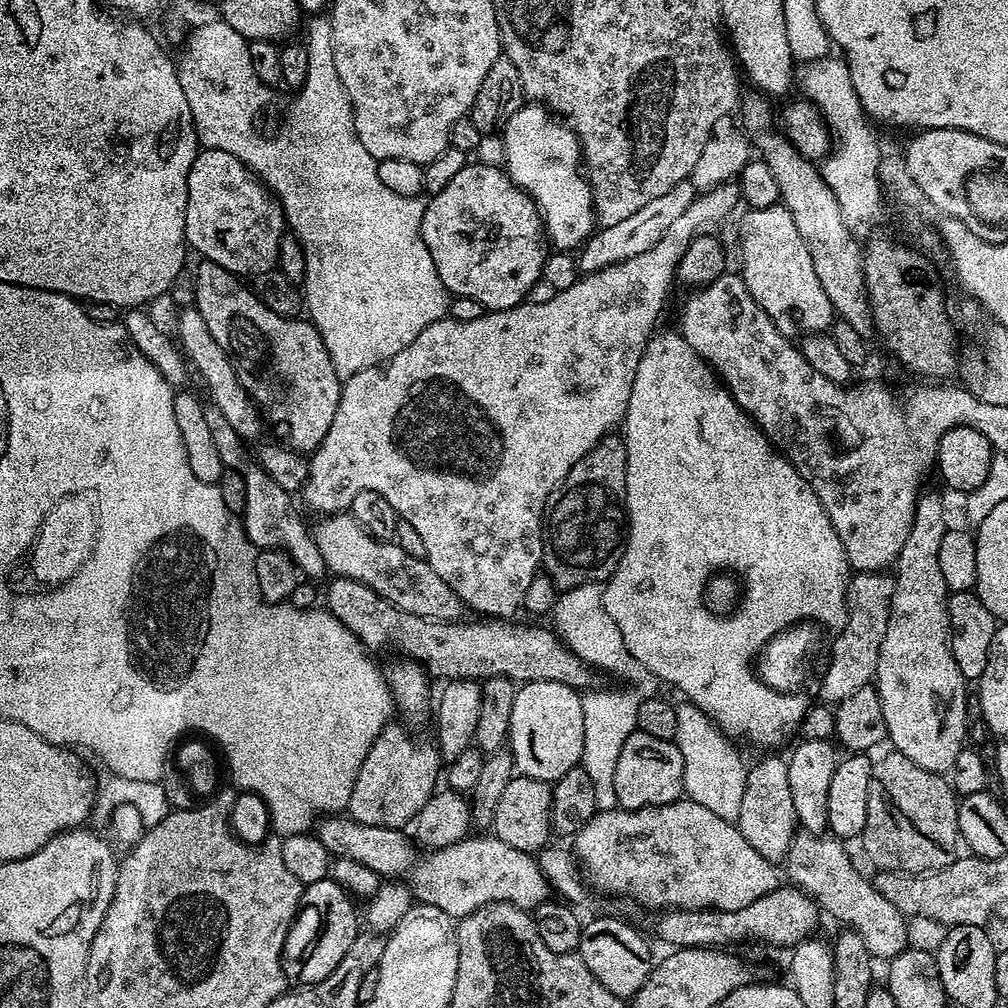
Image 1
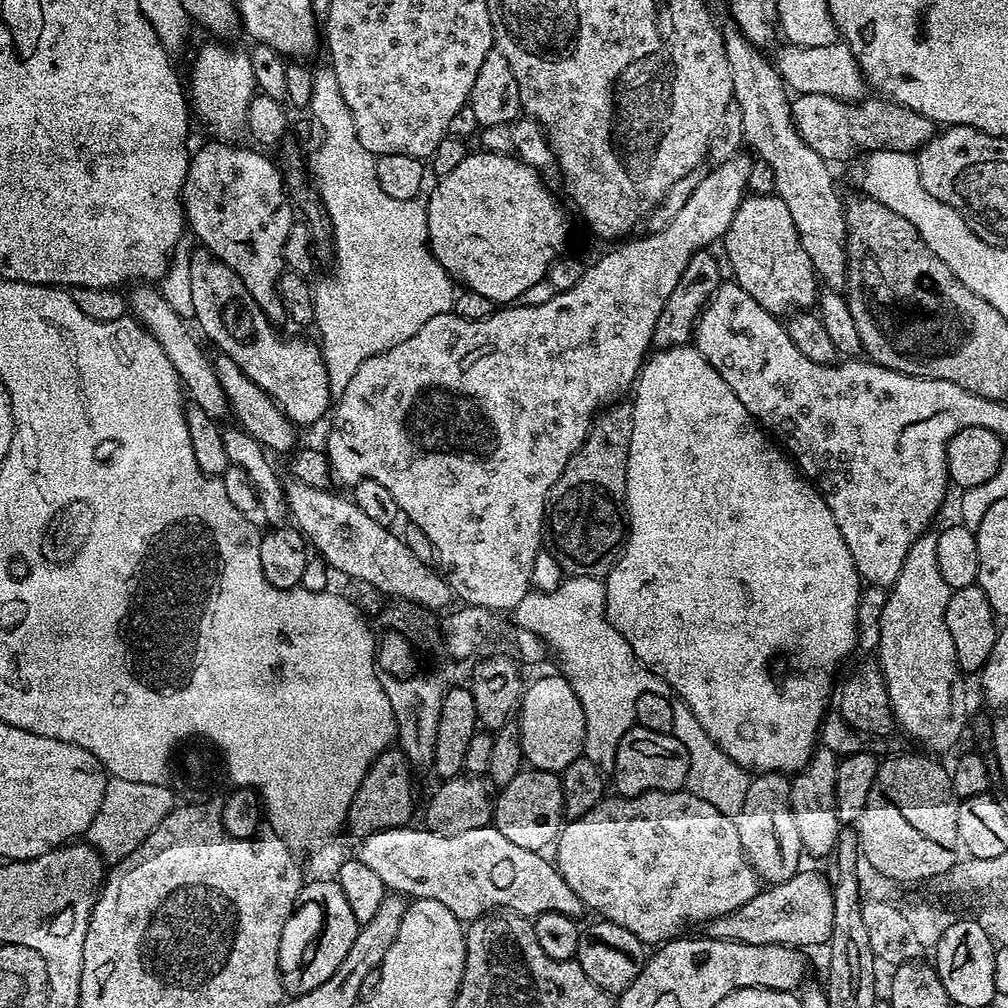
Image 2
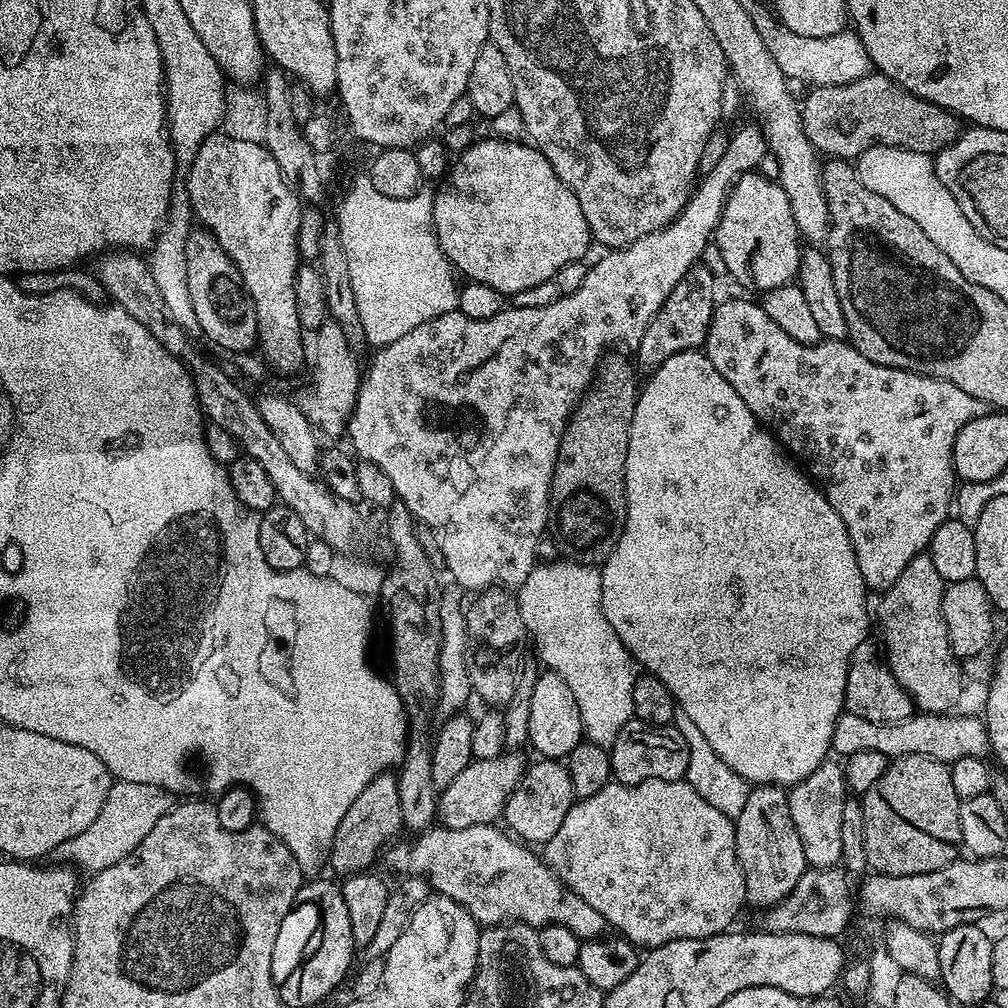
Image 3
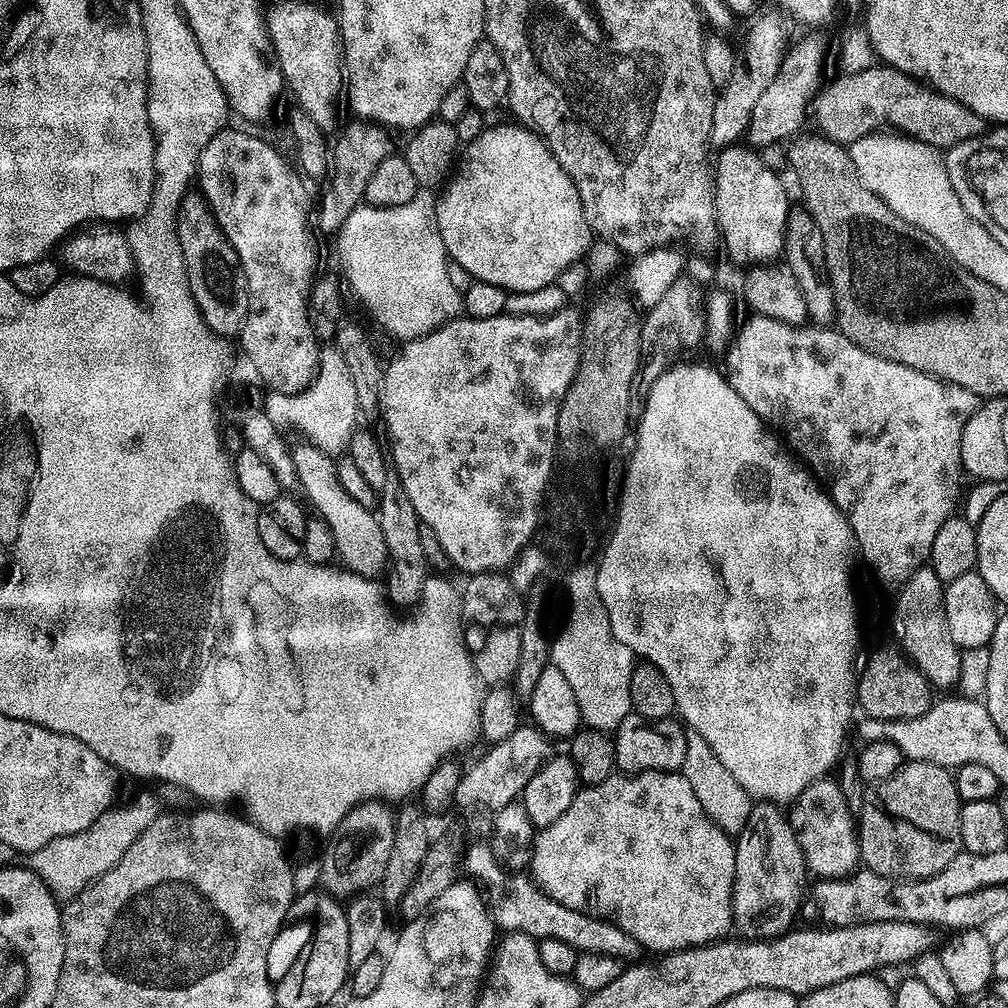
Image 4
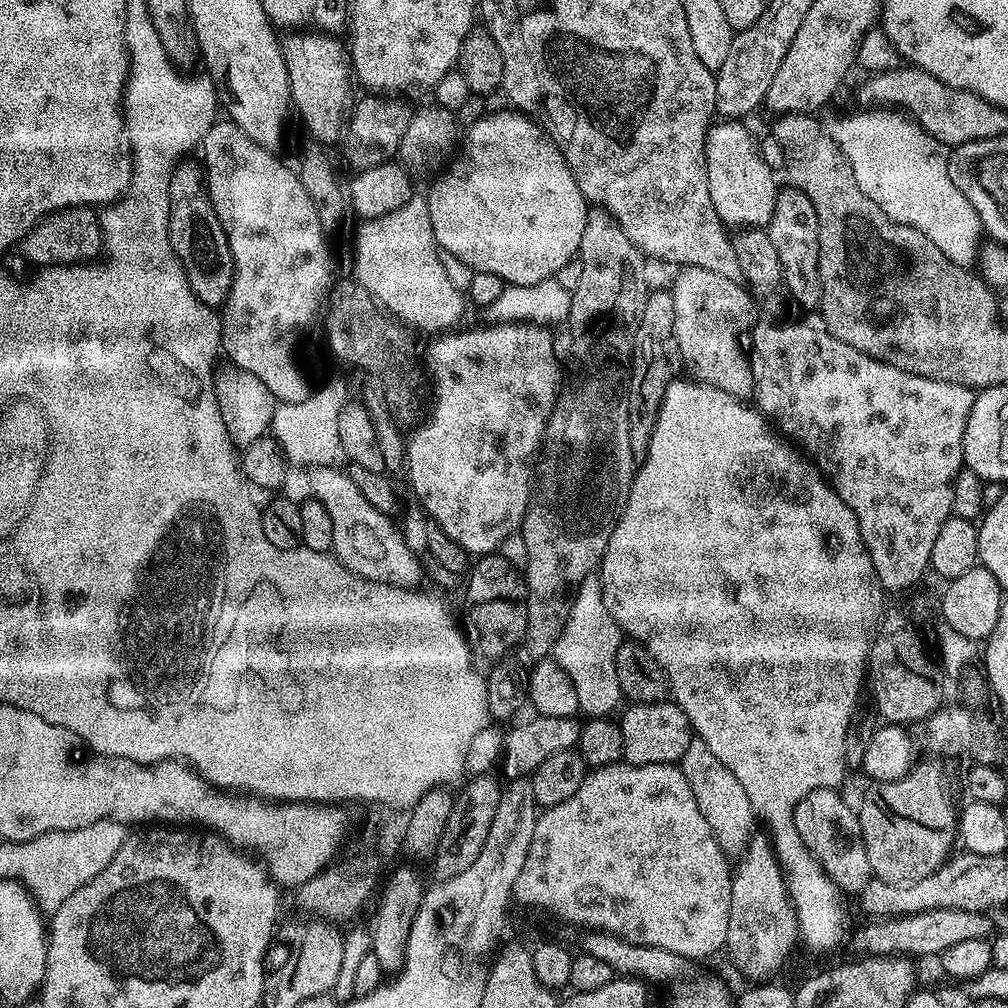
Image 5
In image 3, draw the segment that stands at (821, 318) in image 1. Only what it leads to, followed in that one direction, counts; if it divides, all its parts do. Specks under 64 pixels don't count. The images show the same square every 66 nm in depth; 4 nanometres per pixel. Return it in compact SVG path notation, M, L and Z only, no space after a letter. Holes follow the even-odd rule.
M759 171L747 172L732 187L728 201L724 203L724 212L716 227L714 248L720 251L720 260L724 268L744 288L763 294L781 288L784 284L795 281L800 271L802 255L802 237L794 222L794 210L790 210L790 198L786 198L786 190L782 190L779 182L768 180Z

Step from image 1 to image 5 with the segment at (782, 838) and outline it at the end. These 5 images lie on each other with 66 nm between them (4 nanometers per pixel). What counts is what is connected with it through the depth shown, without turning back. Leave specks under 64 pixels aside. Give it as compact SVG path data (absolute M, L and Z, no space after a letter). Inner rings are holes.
M753 831L738 863L740 865L735 865L732 873L732 885L730 886L730 926L726 926L726 952L732 955L737 970L745 972L752 979L749 981L764 982L769 979L768 971L779 960L786 959L788 951L793 945L797 945L796 911L788 896L784 871L778 862L776 851L772 848L772 842L767 831Z

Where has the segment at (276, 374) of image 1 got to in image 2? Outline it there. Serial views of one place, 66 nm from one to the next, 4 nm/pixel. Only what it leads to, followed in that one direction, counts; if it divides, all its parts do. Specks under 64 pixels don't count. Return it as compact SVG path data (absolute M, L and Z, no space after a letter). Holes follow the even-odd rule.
M203 246L197 247L190 258L190 307L196 315L197 322L200 323L199 331L201 333L204 331L220 347L219 351L232 359L246 374L246 378L253 380L284 411L284 415L293 424L297 426L316 424L324 415L324 419L329 415L334 397L330 390L326 362L320 352L319 343L312 341L311 344L300 336L284 337L282 333L275 332L272 329L275 328L273 321L268 319L266 313L258 306L258 302L254 302L242 278L238 278L238 274L234 274L234 270L226 266L226 262L222 262Z

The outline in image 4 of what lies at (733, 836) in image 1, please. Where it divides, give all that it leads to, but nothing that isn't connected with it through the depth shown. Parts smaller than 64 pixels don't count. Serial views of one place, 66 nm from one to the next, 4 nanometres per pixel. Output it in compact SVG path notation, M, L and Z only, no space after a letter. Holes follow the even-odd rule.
M680 772L611 774L604 781L581 787L577 791L574 802L570 802L570 807L566 809L566 814L562 814L560 818L550 822L550 826L539 829L535 833L530 853L530 875L547 896L562 902L562 906L570 906L579 912L587 912L590 916L609 920L614 926L626 930L630 938L634 938L652 954L667 954L677 952L682 948L715 944L716 941L725 939L733 931L732 891L734 890L735 869L736 846L733 837L717 826L706 814L706 810L702 810L702 802L698 802L698 794L694 794L694 786L690 786L687 775Z

